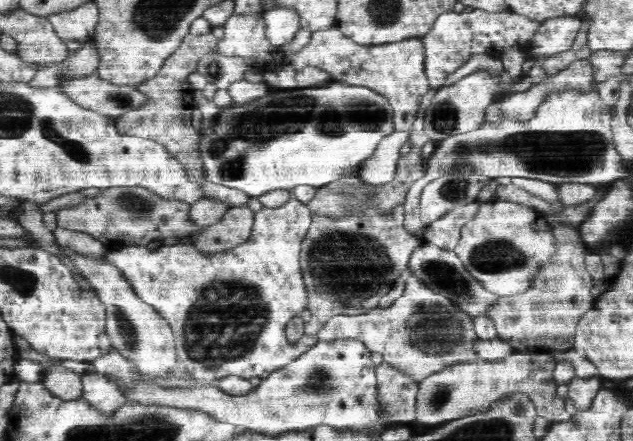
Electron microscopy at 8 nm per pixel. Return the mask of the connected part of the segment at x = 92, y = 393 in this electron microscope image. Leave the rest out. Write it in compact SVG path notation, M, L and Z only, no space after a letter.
M89 374L83 376L85 393L83 399L104 413L113 413L129 400L117 389L115 384L103 378L103 375Z

